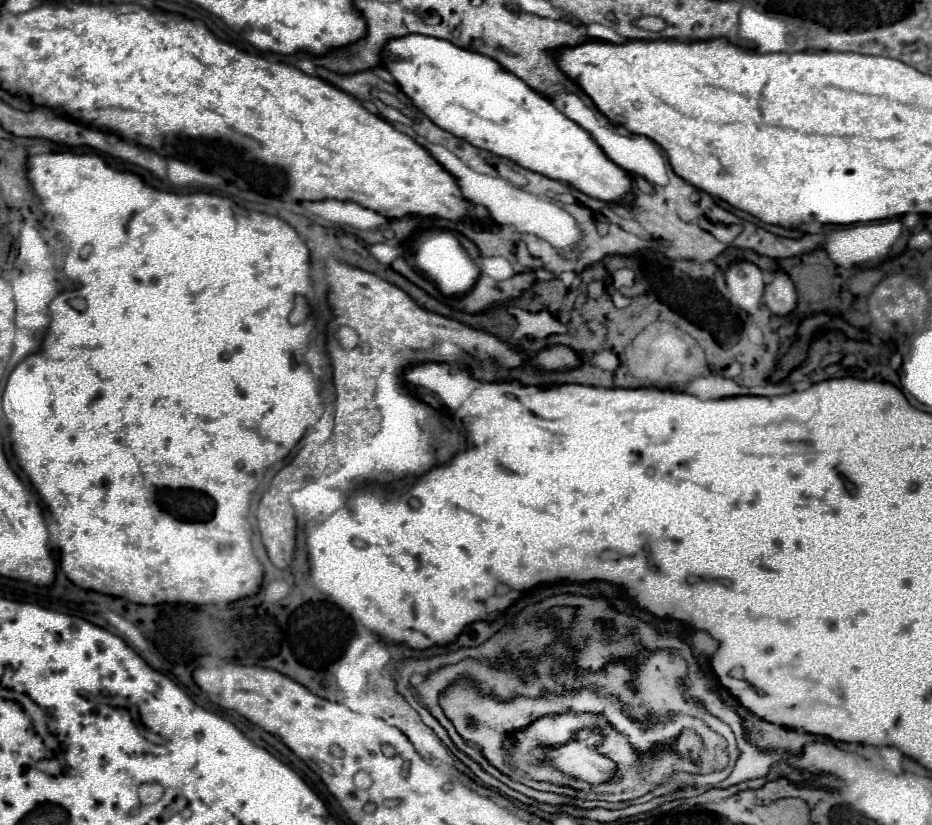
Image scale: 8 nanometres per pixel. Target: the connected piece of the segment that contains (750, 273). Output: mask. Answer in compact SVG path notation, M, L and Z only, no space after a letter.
M732 264L726 272L726 286L730 292L730 302L736 308L754 314L762 306L764 276L756 264Z

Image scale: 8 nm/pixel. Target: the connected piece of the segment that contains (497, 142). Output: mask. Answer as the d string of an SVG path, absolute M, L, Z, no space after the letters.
M410 34L404 38L390 40L382 52L382 62L386 70L396 78L396 82L402 86L404 94L412 98L414 106L422 114L426 114L432 122L436 122L436 126L440 126L442 130L448 130L450 134L464 138L466 142L470 142L472 146L480 150L488 150L500 158L512 160L514 164L522 168L528 168L552 180L560 180L584 192L590 198L596 198L602 202L632 204L634 200L632 176L624 168L616 166L582 126L578 126L566 114L556 110L556 106L552 106L548 98L532 90L518 76L502 70L502 66L494 62L492 58L480 52L458 48L448 40L422 36L422 34Z

